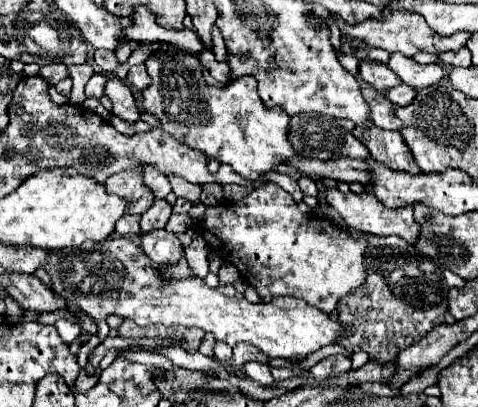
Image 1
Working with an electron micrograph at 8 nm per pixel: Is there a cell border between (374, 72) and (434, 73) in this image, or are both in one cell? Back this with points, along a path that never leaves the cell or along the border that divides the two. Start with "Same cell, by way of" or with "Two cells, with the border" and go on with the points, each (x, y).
Two cells, with the border (387, 64), (388, 67), (390, 67), (390, 69), (394, 71), (396, 75), (398, 75), (398, 77), (400, 77), (402, 83)

